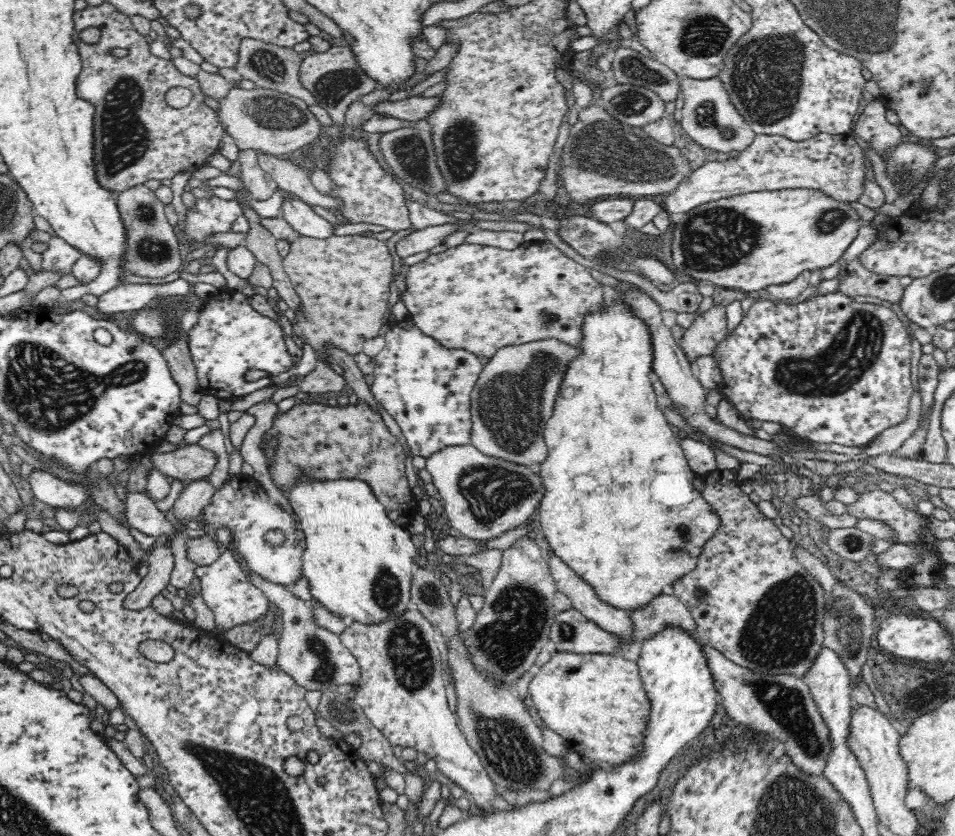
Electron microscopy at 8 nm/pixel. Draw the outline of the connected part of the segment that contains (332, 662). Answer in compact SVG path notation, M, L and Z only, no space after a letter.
M250 572L244 573L282 611L282 636L278 642L278 657L276 666L286 675L292 676L306 691L329 690L338 684L359 683L362 668L358 660L342 645L336 633L324 628L317 628L312 619L312 606L314 600L303 600L296 597L284 584L270 582L262 576Z

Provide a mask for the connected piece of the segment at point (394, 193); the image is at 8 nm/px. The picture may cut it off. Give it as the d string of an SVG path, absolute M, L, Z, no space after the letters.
M342 139L332 148L330 158L332 160L328 164L327 174L338 185L338 190L334 190L331 196L342 199L344 208L340 213L346 215L350 223L366 222L384 226L393 232L411 228L409 211L404 205L405 198L411 193L392 175L382 170L376 158L366 150L364 141Z

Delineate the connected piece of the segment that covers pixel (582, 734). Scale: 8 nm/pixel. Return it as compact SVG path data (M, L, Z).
M555 650L541 667L540 673L532 677L529 697L530 705L537 710L545 726L562 736L568 749L586 758L606 762L611 767L628 763L638 752L644 738L642 730L646 726L651 709L646 692L642 689L637 662L598 652L578 654Z

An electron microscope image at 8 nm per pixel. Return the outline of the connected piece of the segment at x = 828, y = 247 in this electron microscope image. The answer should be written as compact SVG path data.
M788 188L784 191L750 192L749 194L713 200L711 203L696 206L696 209L686 213L684 219L675 225L674 240L672 241L672 254L675 266L681 272L689 275L696 283L716 284L725 290L735 291L745 296L747 294L755 295L758 291L767 289L770 285L792 283L800 274L808 274L809 272L832 266L832 264L840 260L846 249L854 242L854 239L858 236L858 231L862 228L863 220L856 213L856 209L852 208L850 202L845 200L842 202L841 200L828 197L828 194L816 191L816 189Z

